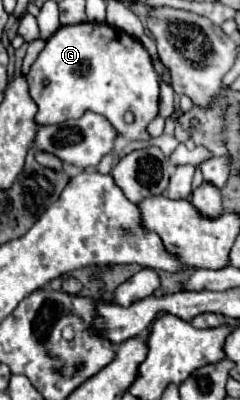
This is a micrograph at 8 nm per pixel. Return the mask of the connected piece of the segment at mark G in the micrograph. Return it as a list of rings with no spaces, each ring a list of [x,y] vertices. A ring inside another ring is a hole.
[[[85,22],[75,26],[61,26],[47,40],[45,48],[27,74],[31,98],[39,108],[35,122],[41,126],[61,124],[91,110],[105,116],[111,126],[115,126],[119,136],[127,140],[149,140],[151,136],[147,132],[147,126],[159,114],[161,76],[153,68],[151,56],[141,46],[141,42],[131,40],[131,44],[125,44],[125,40],[129,40],[125,36],[125,32],[109,24]],[[43,80],[49,80],[49,84],[43,84]],[[127,110],[135,114],[133,124],[127,124],[123,120],[123,114]]]

